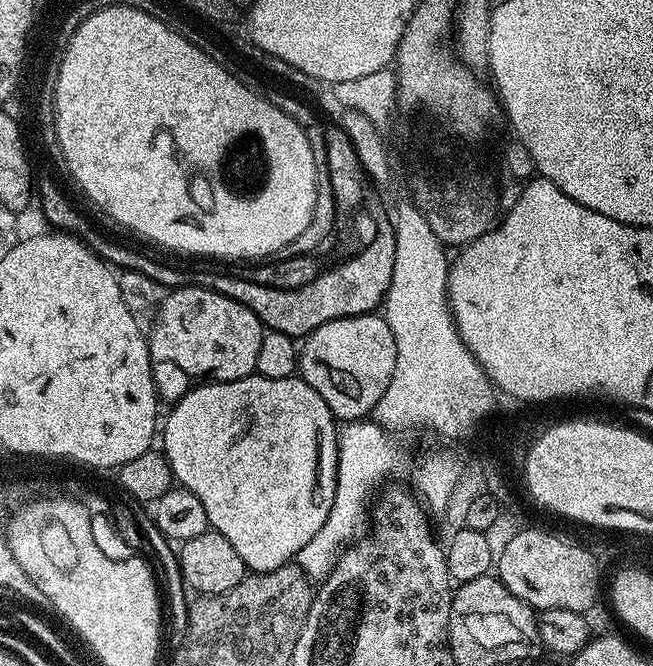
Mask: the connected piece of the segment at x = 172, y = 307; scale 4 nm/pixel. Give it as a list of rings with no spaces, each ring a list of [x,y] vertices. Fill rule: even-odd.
[[[181,286],[161,299],[158,315],[148,336],[152,355],[152,377],[161,401],[182,399],[197,382],[241,380],[255,373],[258,346],[265,327],[246,306],[226,298],[211,288]],[[169,295],[169,296],[168,296]],[[156,324],[156,325],[155,325]]]

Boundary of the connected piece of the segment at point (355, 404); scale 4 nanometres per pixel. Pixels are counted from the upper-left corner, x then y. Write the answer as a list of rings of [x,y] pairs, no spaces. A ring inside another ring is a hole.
[[[383,315],[347,316],[308,333],[300,348],[298,376],[324,399],[337,421],[362,420],[375,413],[382,394],[386,394],[395,357],[394,334],[390,334]]]

